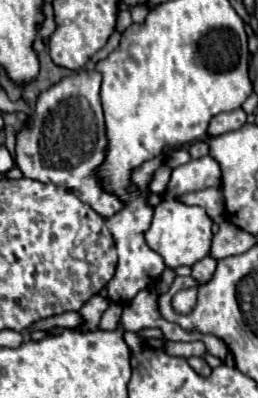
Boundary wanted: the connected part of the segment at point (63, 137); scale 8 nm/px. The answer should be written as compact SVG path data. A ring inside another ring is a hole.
M78 71L40 93L34 111L34 127L24 127L18 135L16 165L22 169L24 177L38 179L40 183L52 181L74 193L100 217L108 219L120 211L120 201L110 193L104 193L100 181L96 181L96 167L104 161L104 149L106 133L100 105L100 73Z

